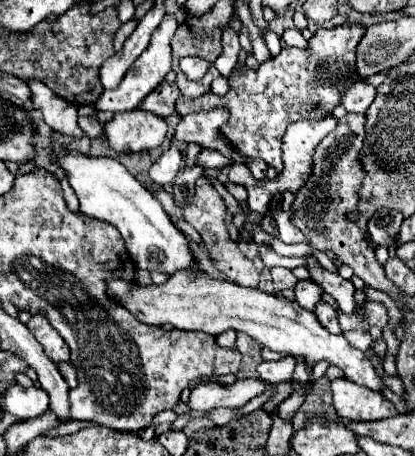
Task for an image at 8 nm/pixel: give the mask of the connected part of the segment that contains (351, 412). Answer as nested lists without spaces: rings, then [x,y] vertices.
[[[348,379],[332,381],[332,399],[336,413],[352,421],[374,421],[396,415],[394,405],[382,393],[354,385]]]

